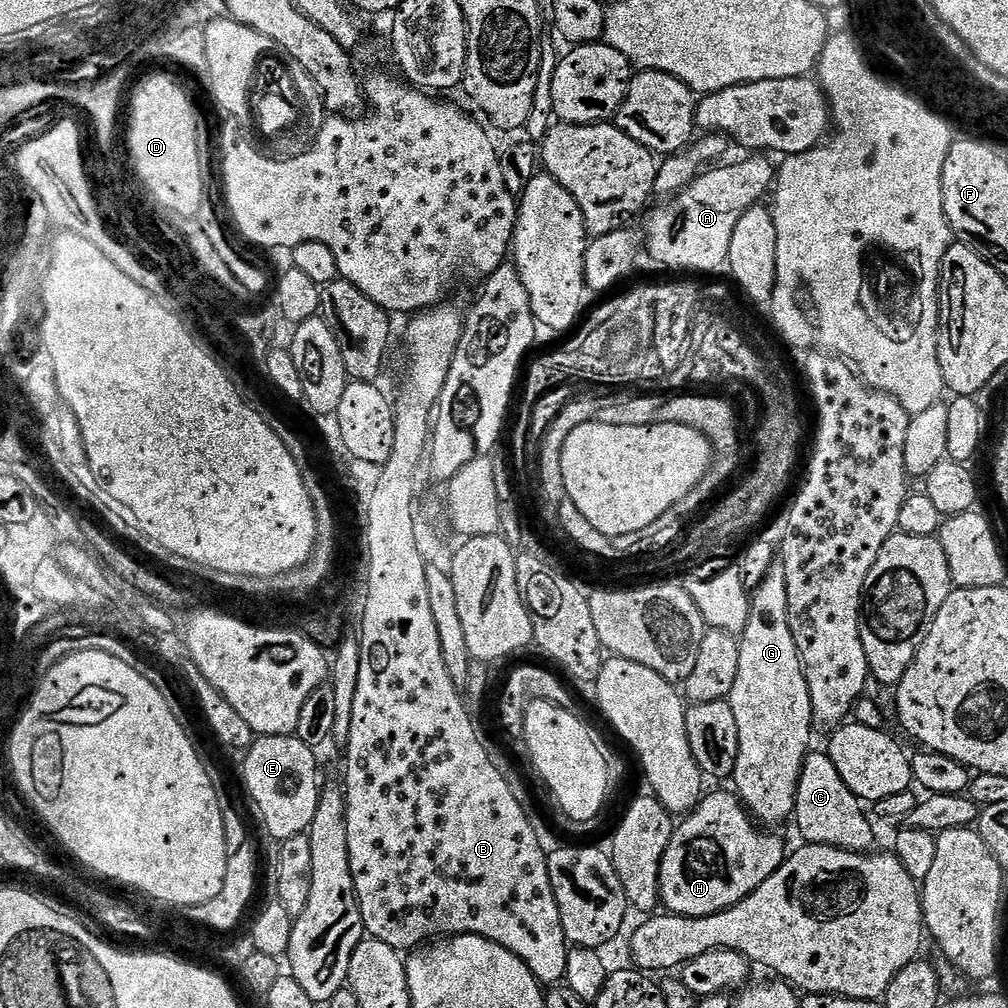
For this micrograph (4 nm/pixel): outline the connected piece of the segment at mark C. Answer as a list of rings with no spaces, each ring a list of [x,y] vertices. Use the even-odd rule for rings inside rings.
[[[809,751],[798,778],[794,821],[804,844],[834,846],[847,852],[871,853],[876,844],[873,821],[864,813],[865,805],[842,782],[842,774],[834,767],[827,751]],[[872,823],[872,824],[871,824]]]

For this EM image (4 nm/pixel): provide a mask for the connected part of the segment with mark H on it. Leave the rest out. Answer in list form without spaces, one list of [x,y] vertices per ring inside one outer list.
[[[712,792],[703,797],[700,803],[675,825],[670,846],[662,854],[660,863],[660,904],[673,916],[709,916],[725,912],[742,902],[770,874],[774,874],[786,859],[784,844],[775,836],[775,831],[758,826],[739,795],[728,792]]]

